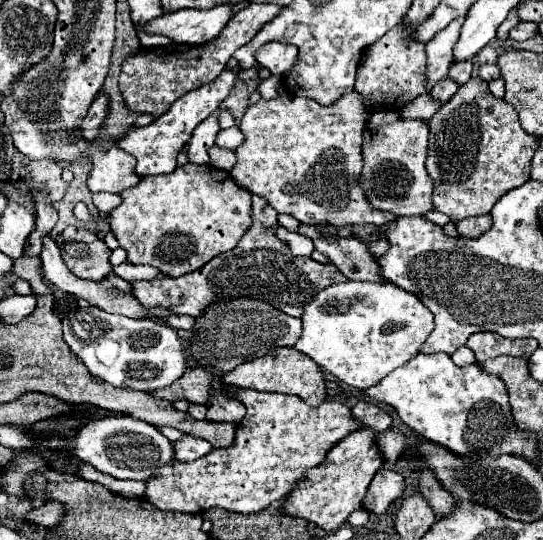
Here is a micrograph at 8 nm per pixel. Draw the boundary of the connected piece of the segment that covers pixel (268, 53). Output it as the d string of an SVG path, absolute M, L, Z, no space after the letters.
M270 41L256 51L256 61L260 67L266 67L272 75L282 77L292 69L296 55L298 55L298 49L294 45Z

